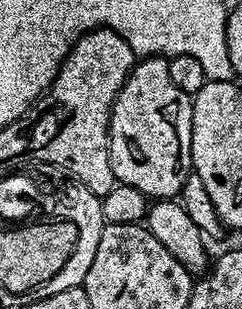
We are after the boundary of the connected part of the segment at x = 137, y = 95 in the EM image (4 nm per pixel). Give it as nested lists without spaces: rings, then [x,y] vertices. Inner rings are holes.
[[[165,57],[142,58],[125,78],[109,118],[109,152],[114,180],[118,184],[134,187],[153,201],[180,196],[187,177],[193,171],[193,101],[189,93],[171,81],[168,65],[169,59]]]

